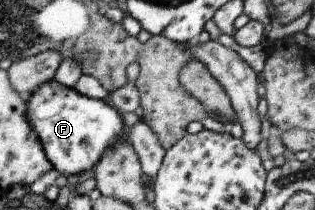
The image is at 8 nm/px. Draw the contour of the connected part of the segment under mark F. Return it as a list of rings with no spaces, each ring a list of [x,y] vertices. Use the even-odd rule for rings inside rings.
[[[54,79],[38,86],[28,98],[28,117],[54,168],[64,175],[80,175],[96,168],[101,157],[120,140],[128,140],[128,127],[112,104],[82,95]]]

